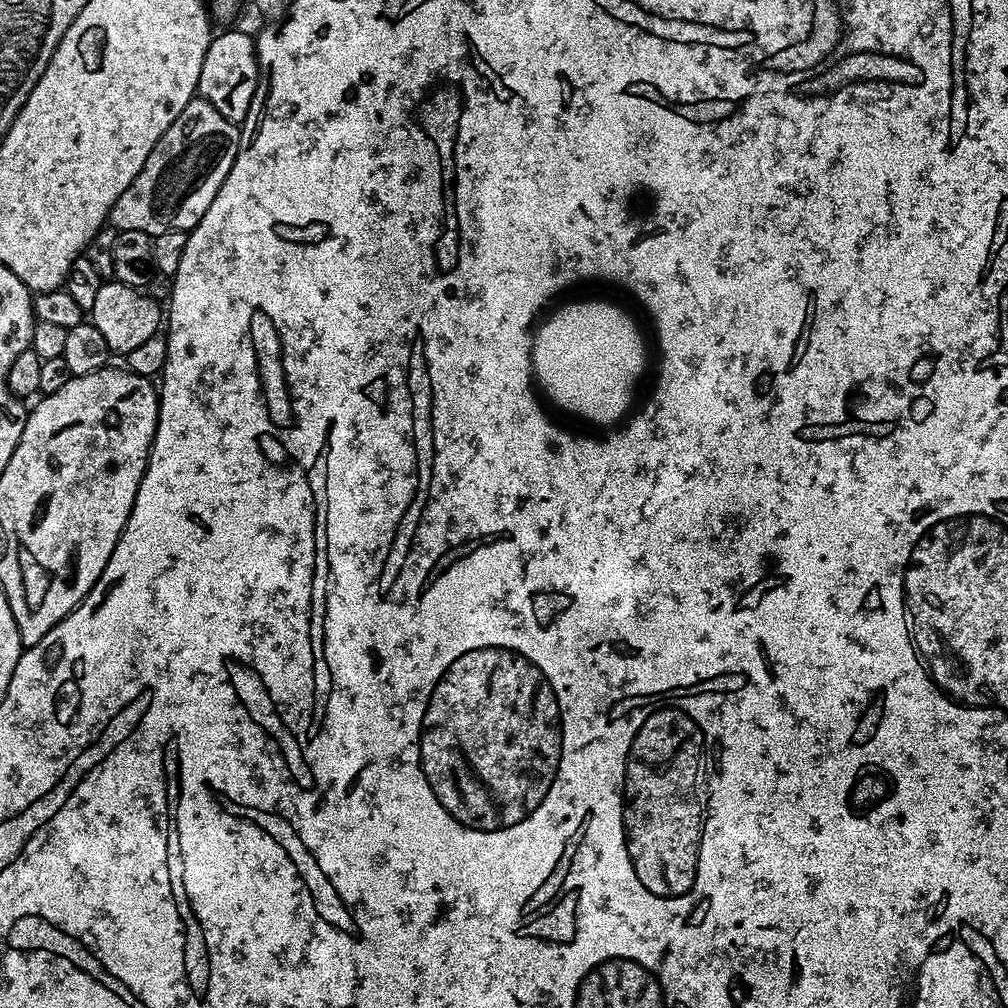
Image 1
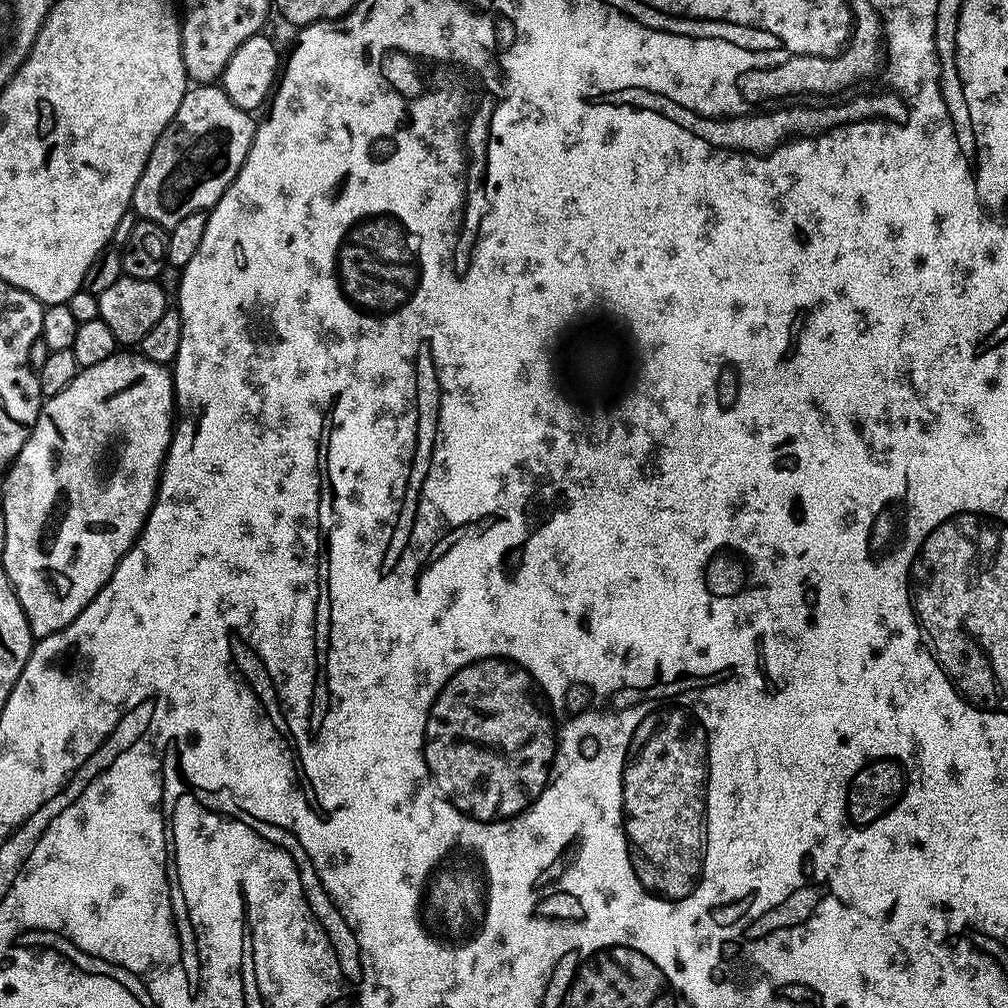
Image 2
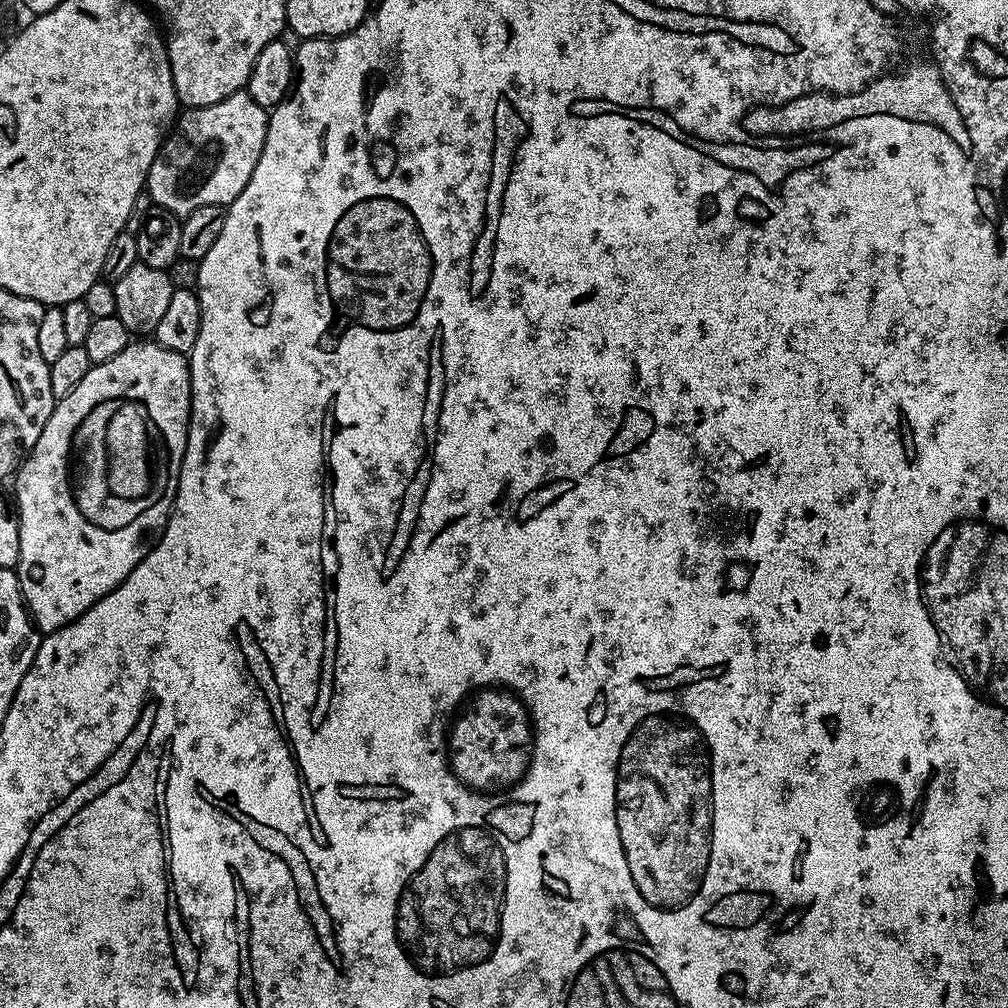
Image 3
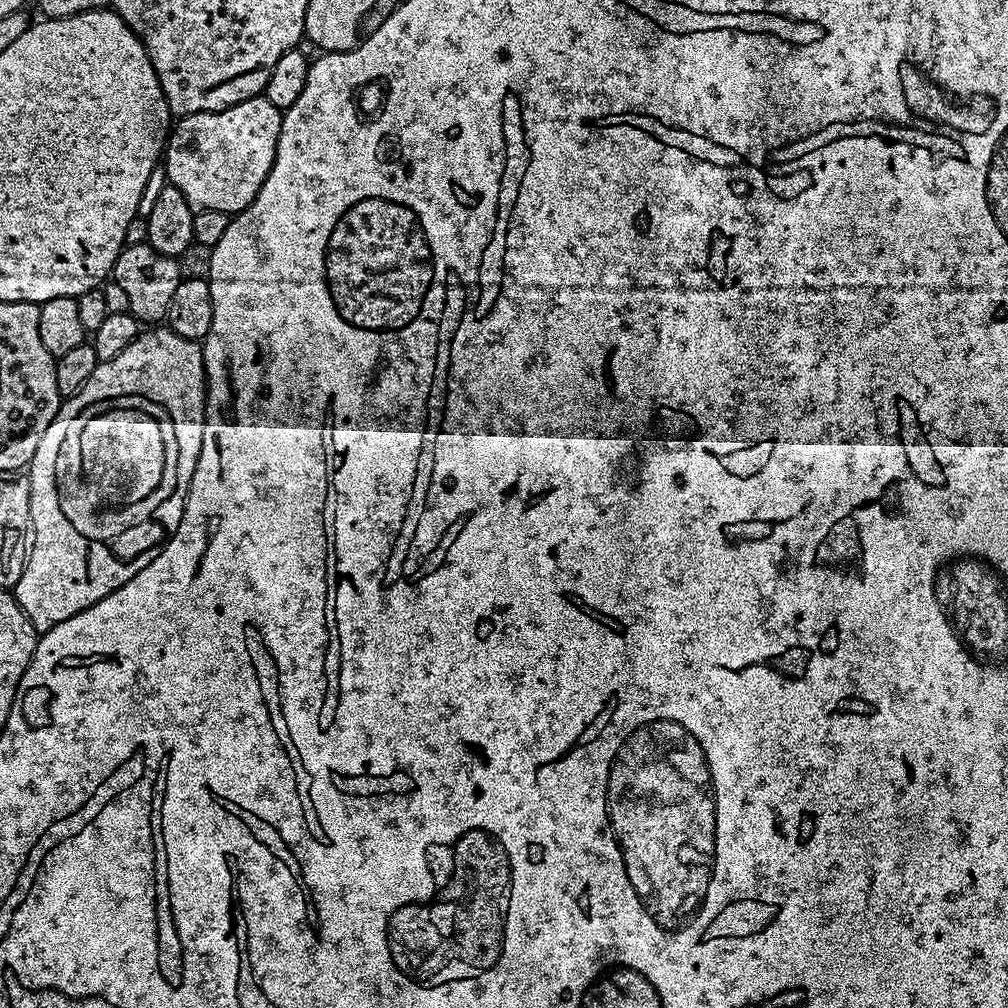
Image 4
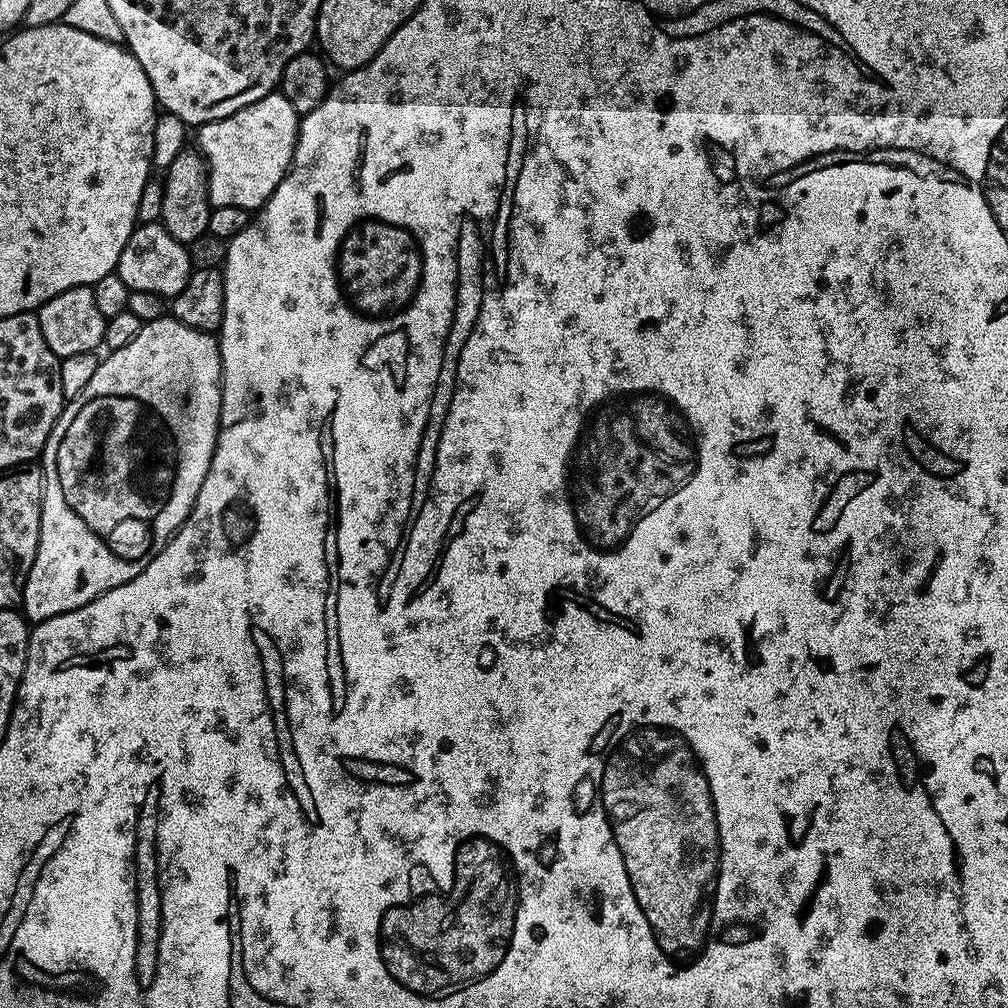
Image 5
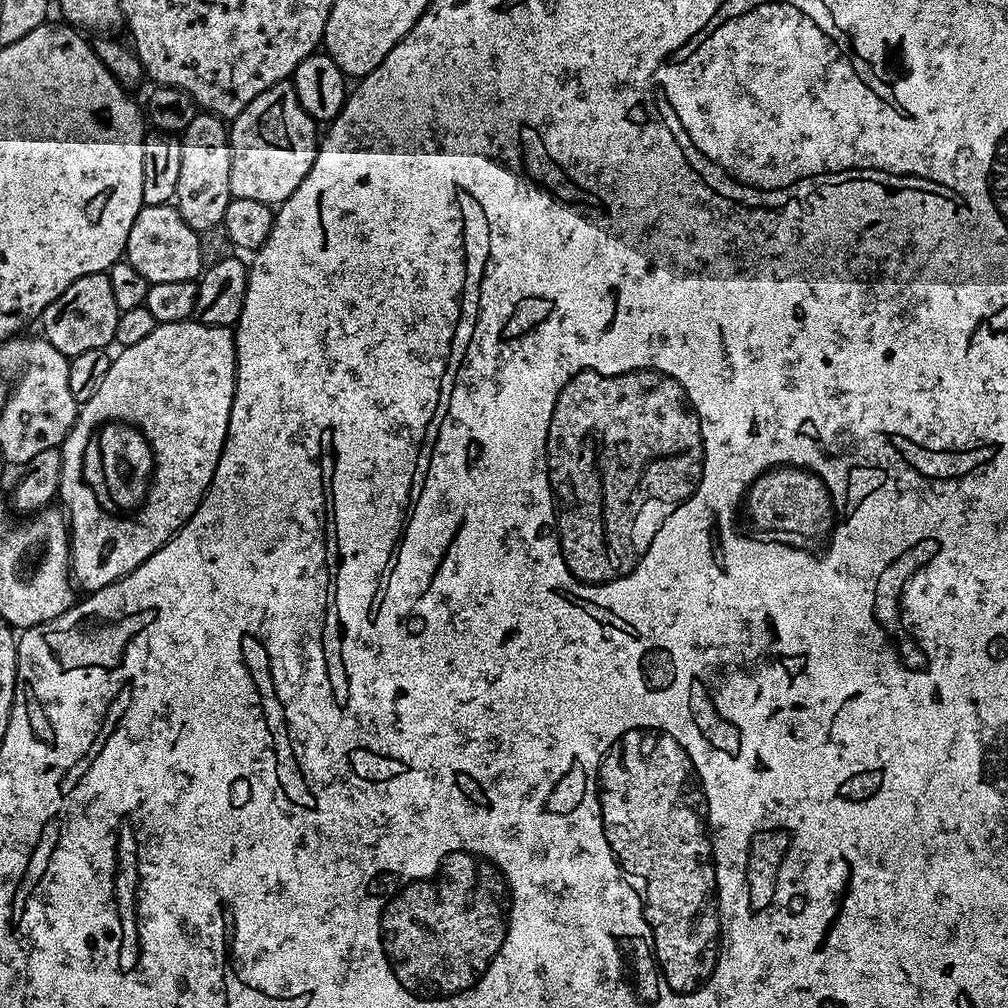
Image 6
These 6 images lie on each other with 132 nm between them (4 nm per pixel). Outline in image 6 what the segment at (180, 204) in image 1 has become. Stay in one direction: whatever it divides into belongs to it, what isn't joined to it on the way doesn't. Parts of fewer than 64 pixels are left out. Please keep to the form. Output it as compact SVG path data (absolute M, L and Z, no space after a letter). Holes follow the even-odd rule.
M290 82L270 86L246 110L231 117L228 129L230 142L230 190L238 200L253 200L269 206L279 206L289 200L302 186L302 178L310 174L310 166L314 166L314 158L318 147L317 121L313 120L306 110L302 110L302 102L298 102L298 94Z

